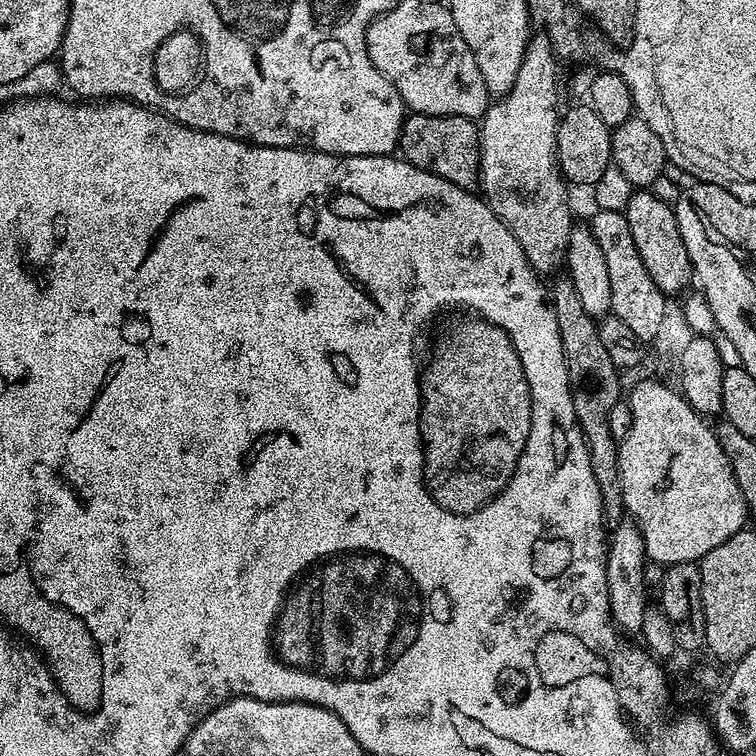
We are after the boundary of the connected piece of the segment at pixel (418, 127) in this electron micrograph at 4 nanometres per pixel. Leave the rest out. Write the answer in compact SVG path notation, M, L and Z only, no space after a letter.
M413 112L405 115L404 125L400 131L398 152L409 164L418 166L418 170L426 170L438 178L446 178L459 188L475 189L480 182L480 130L475 120L467 120L461 116L435 116Z

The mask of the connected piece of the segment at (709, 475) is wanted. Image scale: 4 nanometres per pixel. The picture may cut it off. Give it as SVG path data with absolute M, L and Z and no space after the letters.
M640 380L632 388L632 393L626 396L630 406L632 421L630 430L624 440L618 444L618 482L622 484L622 502L624 511L630 517L632 523L638 526L638 530L644 539L644 555L649 561L663 564L690 564L699 562L704 559L714 546L722 546L726 538L738 534L749 523L748 507L742 498L742 490L738 490L738 482L734 478L734 470L726 458L724 448L720 444L719 438L716 437L716 429L703 415L700 415L687 403L684 396L681 395L675 387L667 388L664 384L659 384L656 380Z

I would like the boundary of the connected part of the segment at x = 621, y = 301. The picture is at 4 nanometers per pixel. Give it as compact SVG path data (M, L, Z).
M614 210L593 211L590 227L594 238L598 238L598 246L606 257L606 266L610 274L610 298L612 299L611 315L622 318L634 334L645 342L655 341L661 327L665 293L654 286L654 278L642 266L642 257L638 254L638 246L634 246L634 237L630 235L630 222L626 222L623 212Z

